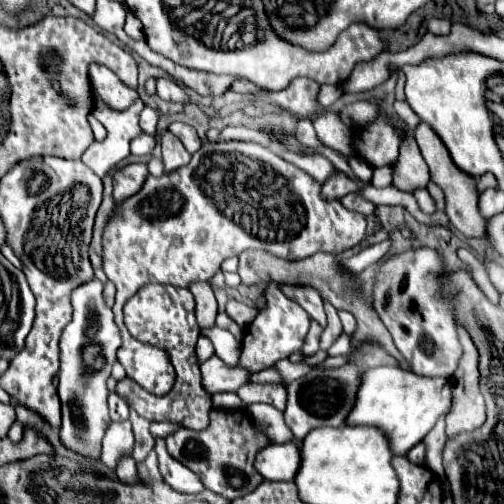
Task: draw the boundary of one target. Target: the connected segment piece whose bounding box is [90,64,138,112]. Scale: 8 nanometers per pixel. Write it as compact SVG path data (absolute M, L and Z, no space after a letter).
M92 64L90 66L90 82L92 82L92 90L94 94L108 106L112 106L112 110L126 110L136 98L138 92L128 88L112 70L108 70L106 66L100 64Z

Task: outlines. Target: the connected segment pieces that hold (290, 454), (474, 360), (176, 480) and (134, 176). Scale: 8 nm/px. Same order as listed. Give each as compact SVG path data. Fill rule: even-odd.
M298 440L266 446L256 456L256 470L266 480L294 480L300 468L300 446Z
M458 326L458 334L464 354L456 372L450 378L454 390L454 404L446 418L446 438L456 438L456 434L476 430L484 424L486 418L486 404L478 386L478 348L474 346L464 326Z
M164 438L155 439L154 451L158 454L160 472L162 472L164 482L168 482L174 490L184 492L184 494L196 494L196 492L200 492L204 488L200 478L192 470L188 470L186 466L182 466L174 458L170 458L170 454L166 452Z
M128 164L114 172L114 202L116 208L124 202L124 198L130 198L140 190L144 180L148 178L146 164Z

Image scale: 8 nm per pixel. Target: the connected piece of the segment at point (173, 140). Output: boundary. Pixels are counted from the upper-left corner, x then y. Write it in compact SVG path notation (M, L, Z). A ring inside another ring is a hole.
M160 132L162 136L162 156L164 156L164 172L172 172L190 162L192 154L184 148L184 144L170 132Z

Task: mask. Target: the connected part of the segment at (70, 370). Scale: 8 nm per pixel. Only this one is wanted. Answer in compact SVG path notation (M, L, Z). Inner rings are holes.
M90 280L78 286L72 292L74 318L64 328L60 338L60 372L58 372L58 396L62 402L62 442L64 446L76 450L82 456L100 460L100 446L104 438L104 430L110 422L108 416L108 390L106 380L110 378L110 370L116 362L116 352L122 344L118 326L114 322L112 310L106 306L102 298L104 284L100 280Z

